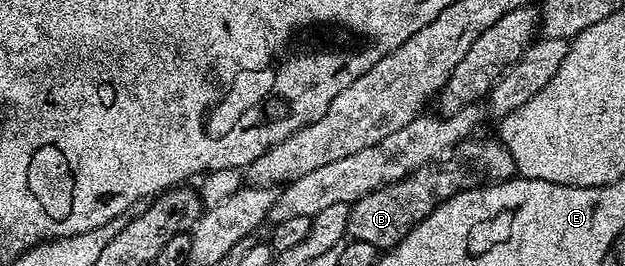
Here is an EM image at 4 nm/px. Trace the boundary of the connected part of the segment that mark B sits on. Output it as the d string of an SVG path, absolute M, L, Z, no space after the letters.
M471 138L462 141L453 149L449 158L443 158L433 164L425 164L411 176L377 188L364 198L350 205L350 217L346 227L350 240L372 242L379 250L395 248L416 225L423 223L427 216L433 216L436 209L442 207L445 200L452 200L460 192L472 192L482 185L505 184L516 176L512 154L497 138L478 140Z

